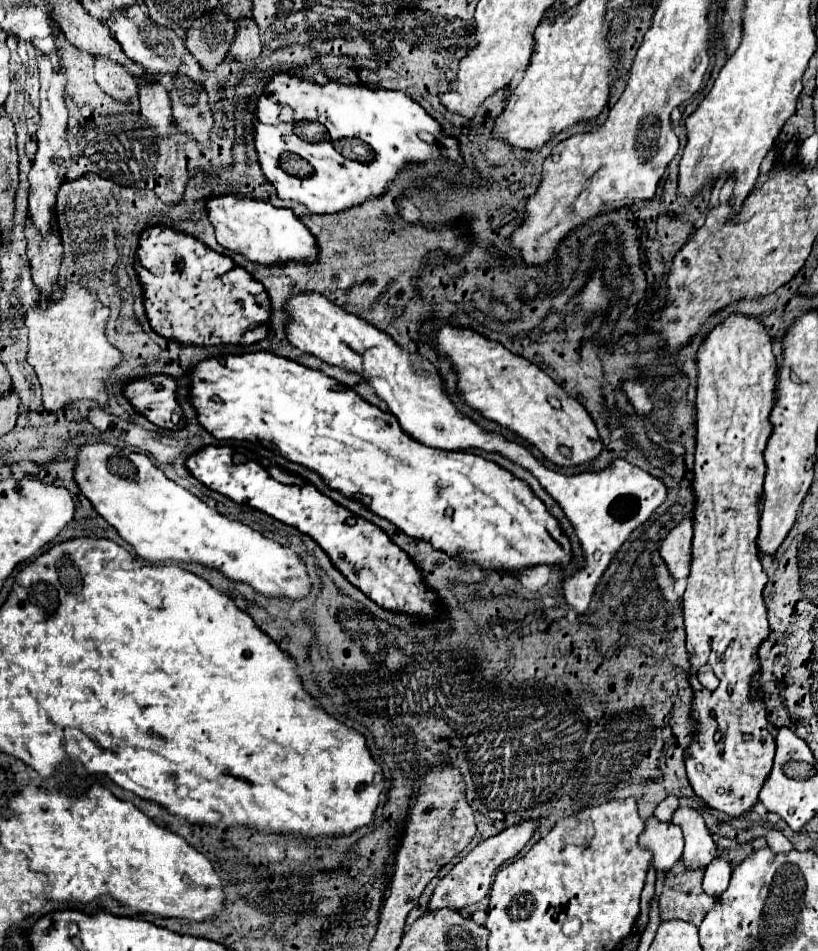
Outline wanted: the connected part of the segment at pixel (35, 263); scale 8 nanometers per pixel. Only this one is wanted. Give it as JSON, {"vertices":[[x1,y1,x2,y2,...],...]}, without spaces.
{"vertices":[[27,220,27,224,25,224,25,236,27,236,27,256,31,262,33,282,41,294,51,298,53,286,59,278,61,256,63,256,61,238,55,232,51,232,47,238,43,238,35,230,31,220]]}

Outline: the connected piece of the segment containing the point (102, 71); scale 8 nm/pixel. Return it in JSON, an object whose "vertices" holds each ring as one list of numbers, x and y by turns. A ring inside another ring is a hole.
{"vertices":[[95,60,95,78,99,88,119,102,131,102,139,96,137,80,123,66,111,60]]}

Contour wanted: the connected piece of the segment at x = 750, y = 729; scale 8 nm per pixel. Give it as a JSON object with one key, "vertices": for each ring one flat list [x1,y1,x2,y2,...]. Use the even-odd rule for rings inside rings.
{"vertices":[[729,314,719,322,701,342,697,352,699,376,697,376,697,450,695,450,695,524,693,524,693,562,691,574,687,578,687,590,683,594,685,612,685,632,687,650,691,654,691,688,693,688,693,716,697,718,697,734,685,752,687,776,695,794,713,810,725,812,727,816,745,816,757,804,759,790,767,780,773,756,775,738,769,732,767,712,761,700,751,700,751,674,759,670,757,648,767,638,767,610,763,604,763,586,767,584,767,574,759,562,757,534,757,496,763,492,765,460,763,450,767,438,771,436,769,412,775,400,777,384,777,364,771,350,773,338,769,330,755,318,745,314],[709,664,715,676,721,680,719,688,709,692,699,680,697,670]]}

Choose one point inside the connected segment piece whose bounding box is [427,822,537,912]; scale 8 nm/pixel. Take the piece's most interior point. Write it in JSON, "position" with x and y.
{"position":[454,890]}

